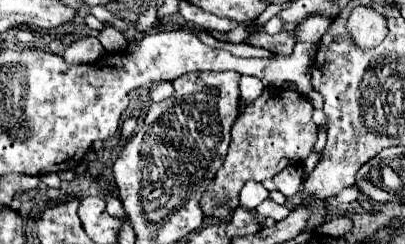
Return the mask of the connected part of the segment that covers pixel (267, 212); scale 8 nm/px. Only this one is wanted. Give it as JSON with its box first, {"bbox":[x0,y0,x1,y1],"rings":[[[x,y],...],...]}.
{"bbox":[255,198,291,222],"rings":[[[267,198],[265,202],[261,202],[261,204],[255,208],[255,212],[261,214],[261,216],[264,216],[265,218],[270,217],[276,222],[279,222],[279,220],[286,218],[291,210],[287,208],[287,206],[279,206],[279,204],[275,204],[273,200]]]}

